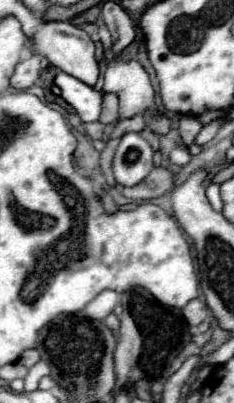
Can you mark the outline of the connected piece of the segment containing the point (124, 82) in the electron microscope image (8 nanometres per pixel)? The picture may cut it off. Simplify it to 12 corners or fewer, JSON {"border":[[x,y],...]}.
{"border":[[104,23],[100,41],[106,57],[104,91],[116,91],[120,119],[154,105],[156,93],[136,59],[114,55]]}

